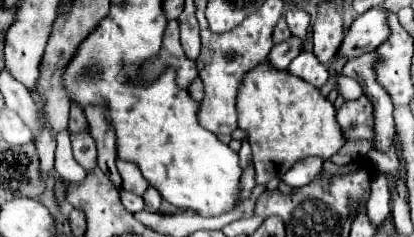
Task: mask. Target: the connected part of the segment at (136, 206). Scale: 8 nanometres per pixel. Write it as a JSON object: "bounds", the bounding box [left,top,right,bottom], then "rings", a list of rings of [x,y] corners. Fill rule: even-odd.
{"bounds":[121,191,143,213],"rings":[[[121,191],[121,203],[125,205],[125,209],[129,209],[131,213],[139,213],[143,211],[143,199],[135,193],[129,193],[129,191]]]}

